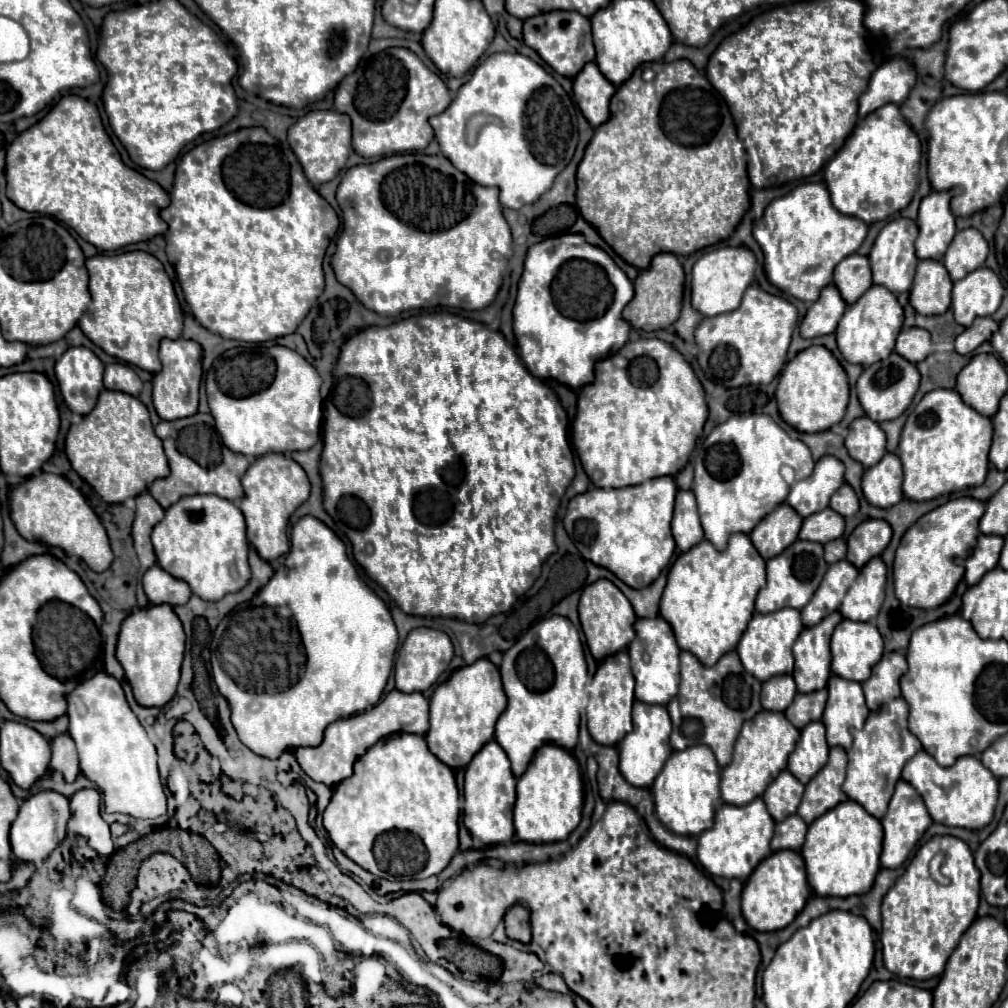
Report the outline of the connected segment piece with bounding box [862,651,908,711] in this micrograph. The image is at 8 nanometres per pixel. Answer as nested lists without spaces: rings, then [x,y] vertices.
[[[900,651],[884,653],[882,661],[874,665],[870,679],[862,683],[870,711],[876,711],[890,699],[900,697],[900,677],[906,673],[906,667],[906,657]]]

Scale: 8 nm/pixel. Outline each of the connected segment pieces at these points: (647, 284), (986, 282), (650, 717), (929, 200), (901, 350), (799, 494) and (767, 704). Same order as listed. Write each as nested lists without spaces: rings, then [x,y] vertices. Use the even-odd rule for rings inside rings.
[[[658,253],[652,265],[644,269],[634,281],[634,299],[624,307],[622,317],[636,329],[658,331],[668,329],[680,315],[682,291],[684,291],[684,269],[672,253]]]
[[[980,267],[954,283],[952,289],[952,313],[956,323],[970,327],[976,317],[992,315],[1002,301],[1004,287],[996,273],[988,267]]]
[[[636,701],[632,711],[632,721],[634,721],[634,729],[618,743],[619,770],[630,785],[650,789],[658,771],[662,771],[662,763],[666,763],[666,759],[672,753],[668,741],[672,731],[670,715],[664,705],[648,705]]]
[[[932,191],[926,195],[918,209],[918,239],[916,239],[916,255],[918,259],[934,259],[942,261],[950,239],[956,235],[956,219],[950,211],[950,199],[954,191],[938,193]]]
[[[920,327],[904,329],[896,339],[896,353],[910,363],[920,363],[932,353],[930,333]]]
[[[822,457],[814,473],[802,481],[792,483],[786,503],[798,511],[800,517],[810,517],[828,507],[830,497],[844,483],[844,465],[834,457]]]
[[[776,675],[762,683],[762,708],[766,711],[786,711],[794,701],[796,683],[790,675]]]

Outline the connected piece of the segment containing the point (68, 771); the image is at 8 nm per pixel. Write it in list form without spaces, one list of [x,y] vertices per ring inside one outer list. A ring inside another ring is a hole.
[[[68,733],[58,735],[58,737],[52,741],[50,767],[52,767],[52,771],[62,773],[62,777],[64,777],[68,783],[72,783],[72,781],[80,775],[76,747],[74,747],[74,741],[70,739]]]

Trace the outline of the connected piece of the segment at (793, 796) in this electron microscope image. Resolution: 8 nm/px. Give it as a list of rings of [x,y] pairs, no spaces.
[[[782,771],[766,789],[766,793],[762,795],[772,819],[776,823],[780,823],[782,819],[790,817],[796,813],[800,799],[804,793],[804,785],[794,779],[794,775],[790,771]]]

